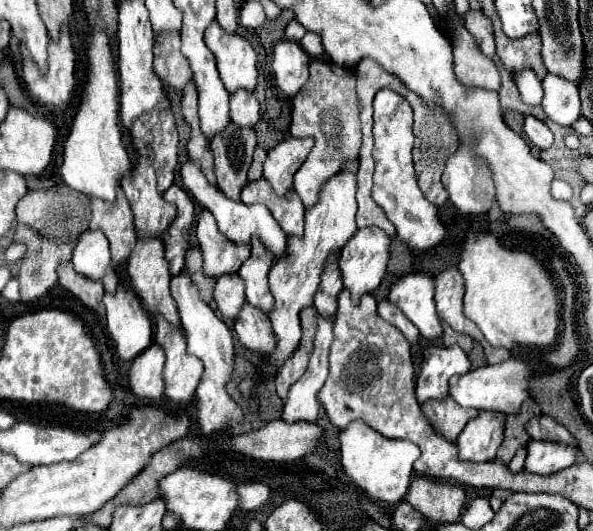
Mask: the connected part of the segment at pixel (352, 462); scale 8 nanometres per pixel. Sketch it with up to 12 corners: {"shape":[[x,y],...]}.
{"shape":[[361,422],[339,432],[347,476],[397,504],[421,450]]}

